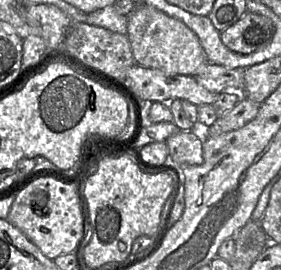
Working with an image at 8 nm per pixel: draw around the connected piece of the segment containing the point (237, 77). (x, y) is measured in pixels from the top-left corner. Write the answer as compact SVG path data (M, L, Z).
M208 63L195 76L195 79L201 86L215 94L224 91L242 93L245 69L226 69L223 66Z

